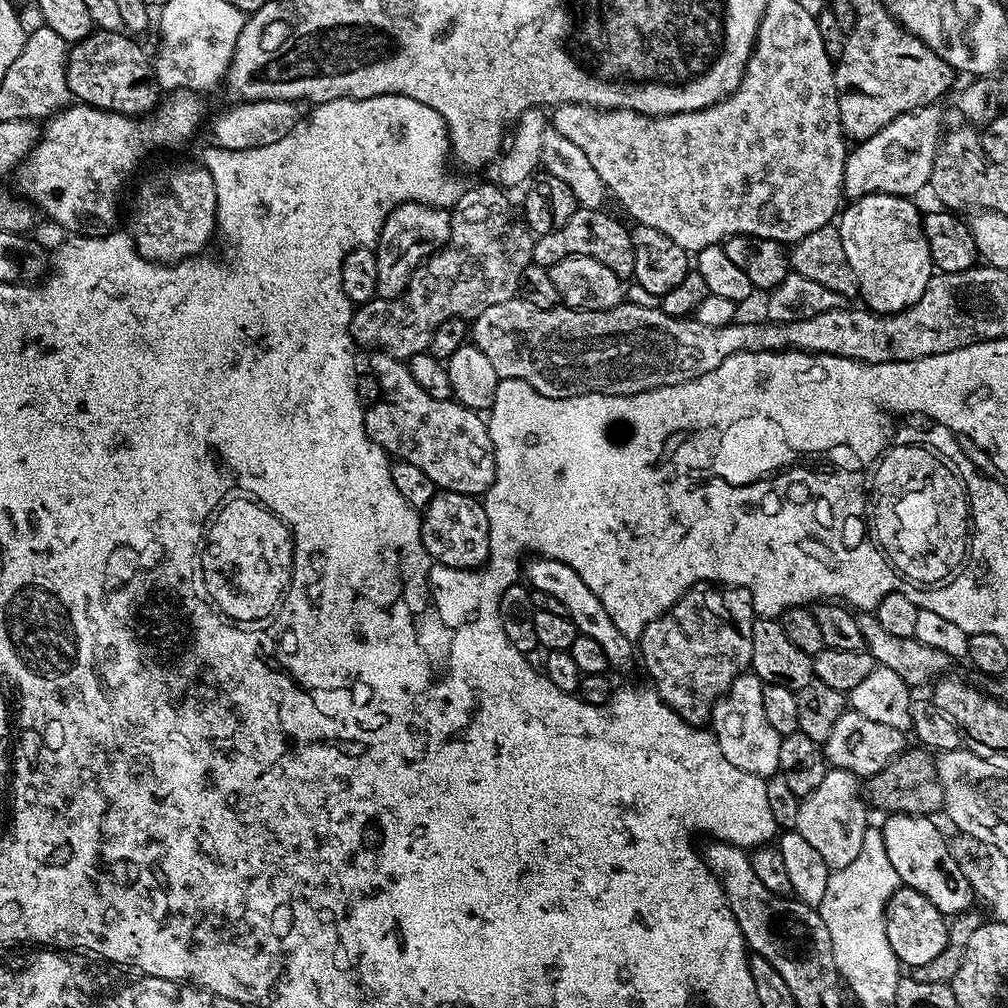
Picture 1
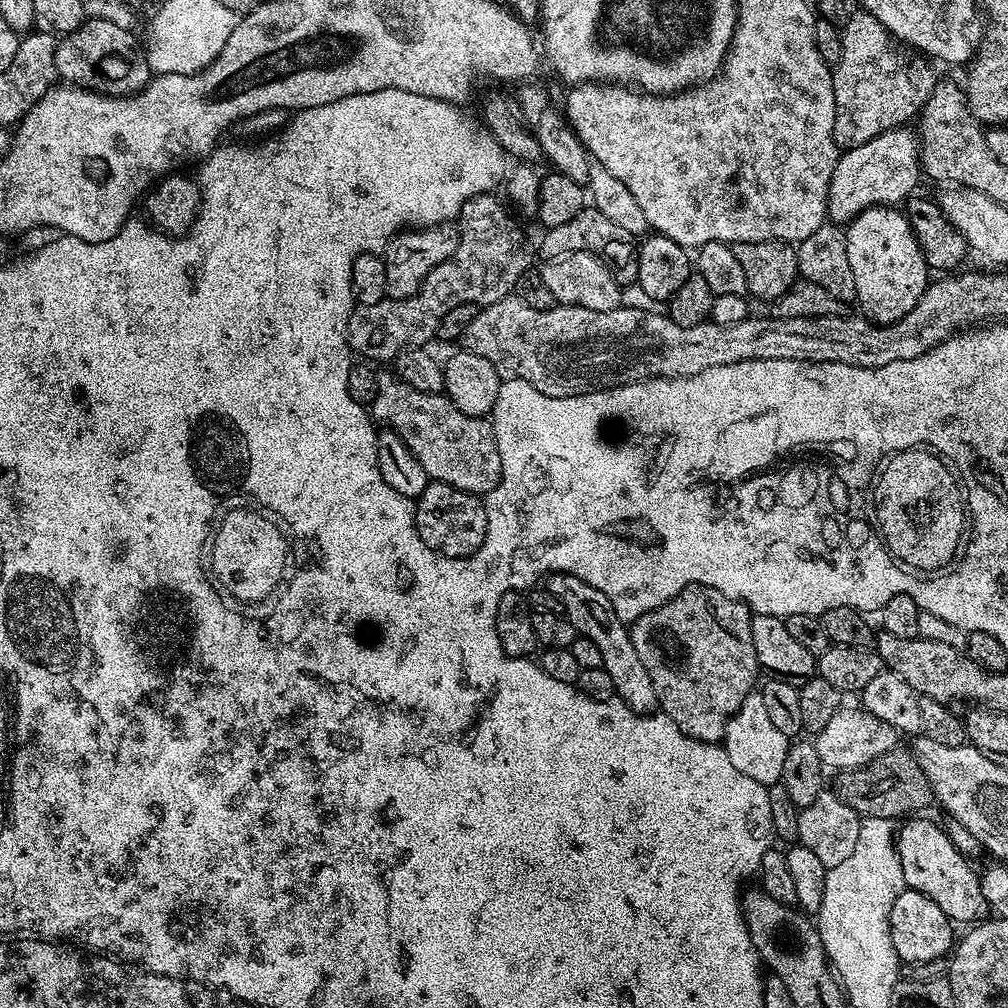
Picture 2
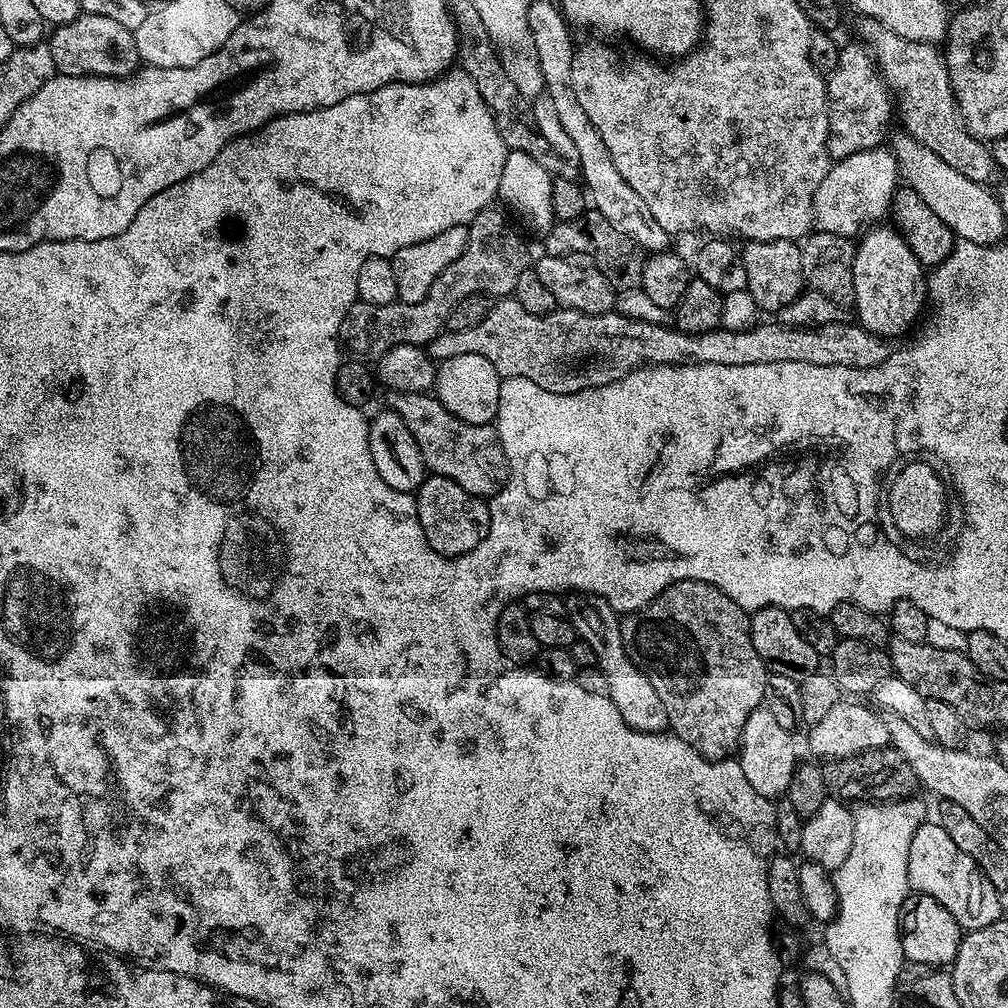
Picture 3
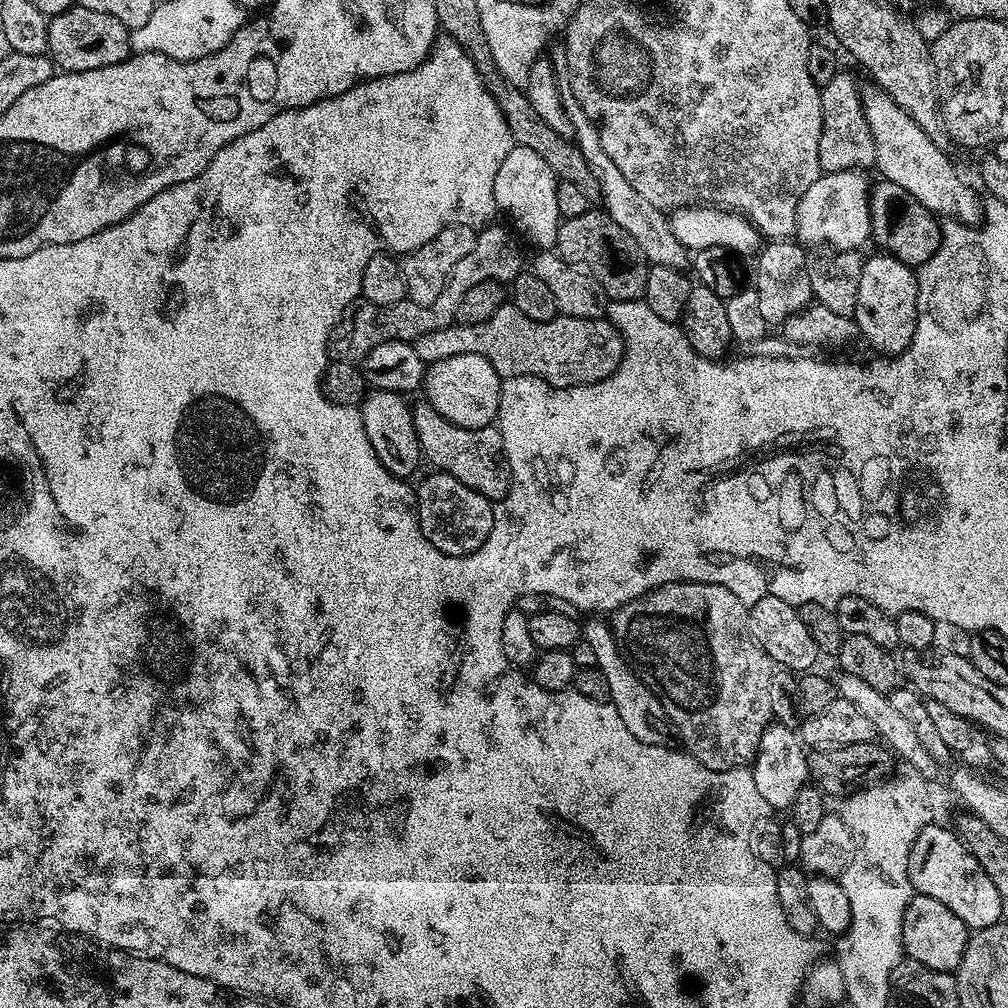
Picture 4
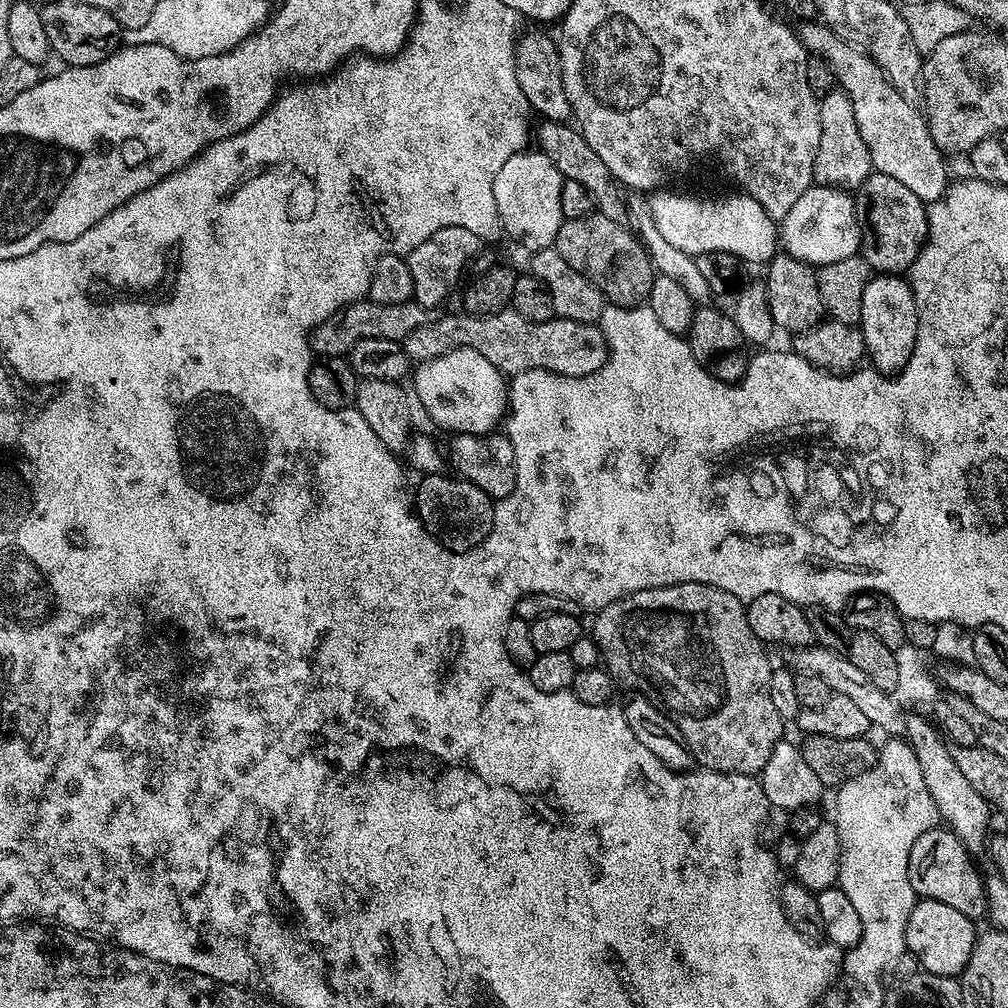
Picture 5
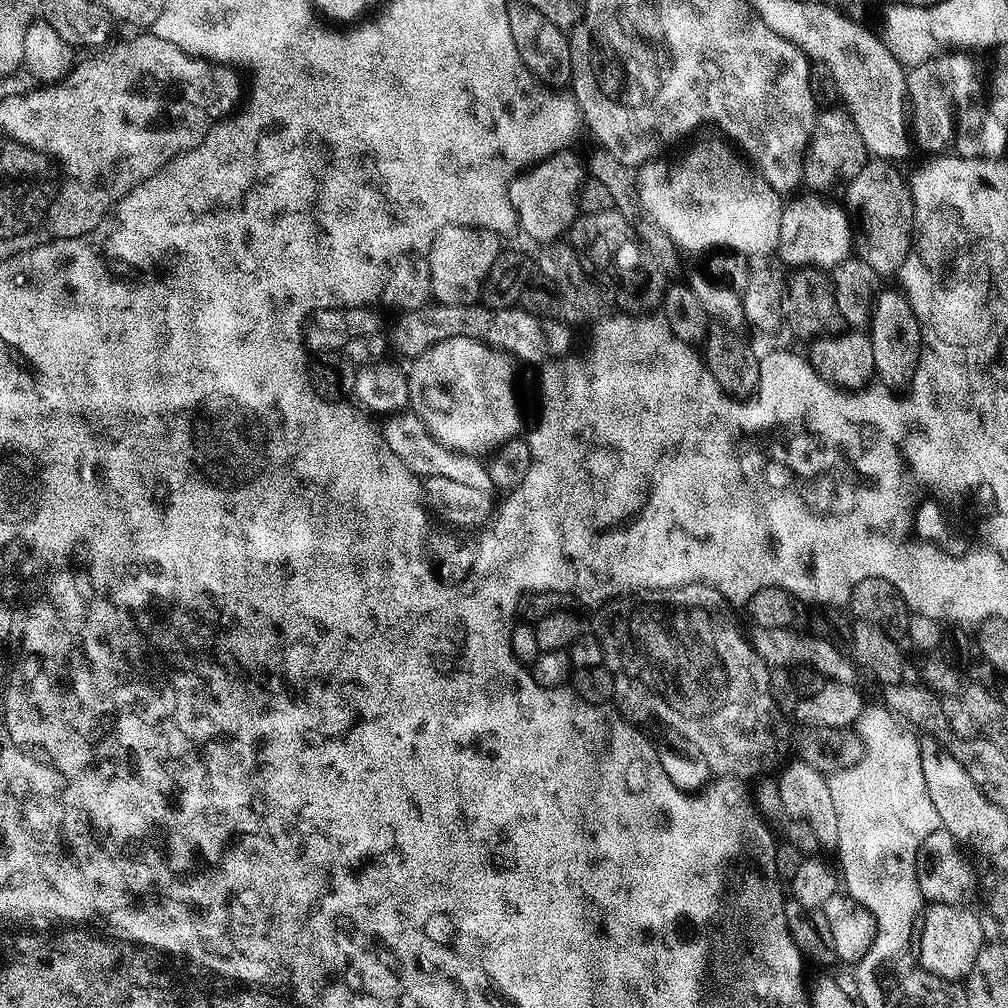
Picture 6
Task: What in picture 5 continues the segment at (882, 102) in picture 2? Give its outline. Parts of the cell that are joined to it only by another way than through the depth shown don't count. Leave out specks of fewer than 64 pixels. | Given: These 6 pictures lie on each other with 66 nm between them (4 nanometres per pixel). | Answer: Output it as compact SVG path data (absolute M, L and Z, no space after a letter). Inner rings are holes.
M833 90L820 101L820 125L822 134L818 142L818 154L814 158L814 180L818 184L830 184L834 188L855 189L873 171L870 150L866 150L866 142L862 142L862 134L858 134L858 122L854 118L854 106L848 93Z

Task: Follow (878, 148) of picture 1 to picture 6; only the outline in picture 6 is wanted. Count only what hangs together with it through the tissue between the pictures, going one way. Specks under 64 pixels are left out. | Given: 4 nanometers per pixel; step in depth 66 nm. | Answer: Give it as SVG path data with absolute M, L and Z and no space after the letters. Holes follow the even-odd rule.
M808 194L805 200L792 200L783 205L780 214L780 228L779 228L779 243L778 243L778 253L780 252L780 260L784 264L789 264L789 269L795 270L797 268L819 268L821 270L831 270L836 267L836 265L841 264L843 260L849 259L854 252L854 225L845 209L841 207L839 203L835 204L834 201L828 200L832 198L825 198L820 194Z

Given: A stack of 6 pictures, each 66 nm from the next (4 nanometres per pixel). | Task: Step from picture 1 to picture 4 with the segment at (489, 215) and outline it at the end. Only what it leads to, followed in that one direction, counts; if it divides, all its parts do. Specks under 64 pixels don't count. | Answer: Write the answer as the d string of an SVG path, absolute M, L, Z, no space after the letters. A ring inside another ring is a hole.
M492 222L477 231L474 250L470 250L470 254L466 254L466 258L461 258L458 266L454 266L454 270L450 270L450 279L446 282L442 294L438 294L438 298L434 298L434 302L430 306L418 306L407 298L397 304L361 303L360 309L357 307L351 315L341 319L332 330L330 348L335 359L337 356L340 362L356 362L370 354L379 343L395 340L414 342L418 338L422 338L422 334L430 334L430 330L442 330L453 324L458 302L462 302L462 297L473 286L478 286L478 282L512 281L522 271L525 264L523 258L520 257L520 248L516 245L517 237L507 227L505 228L499 228L496 222Z

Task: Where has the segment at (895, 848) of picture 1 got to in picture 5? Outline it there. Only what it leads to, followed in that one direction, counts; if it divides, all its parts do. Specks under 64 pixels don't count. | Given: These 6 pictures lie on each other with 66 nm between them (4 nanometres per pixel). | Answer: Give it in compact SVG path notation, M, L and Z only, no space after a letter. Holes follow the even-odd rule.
M947 827L931 828L926 834L914 842L910 850L908 873L917 897L926 900L946 902L946 906L954 906L954 910L973 918L985 915L988 898L986 880L976 869L973 853Z

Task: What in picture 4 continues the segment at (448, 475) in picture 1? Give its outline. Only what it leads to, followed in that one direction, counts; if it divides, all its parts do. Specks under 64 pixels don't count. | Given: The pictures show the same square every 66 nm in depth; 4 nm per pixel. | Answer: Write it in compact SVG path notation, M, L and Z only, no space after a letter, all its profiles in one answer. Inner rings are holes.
M420 402L420 405L417 403L413 407L413 416L421 453L427 461L429 459L433 463L432 466L437 471L450 474L493 502L499 502L507 496L512 485L512 472L507 459L502 455L504 443L497 427L454 426L427 402Z

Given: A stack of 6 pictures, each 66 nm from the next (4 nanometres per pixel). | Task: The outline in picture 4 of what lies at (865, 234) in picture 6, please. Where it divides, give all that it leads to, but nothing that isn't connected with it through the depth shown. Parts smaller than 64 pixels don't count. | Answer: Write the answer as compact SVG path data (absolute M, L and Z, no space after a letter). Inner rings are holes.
M883 178L877 179L877 181L877 184L871 185L868 198L870 222L872 223L871 243L873 245L876 243L880 247L877 249L881 253L898 258L913 270L919 269L920 265L930 262L930 258L934 258L934 254L940 249L941 221L933 213L928 212L926 206L922 206L922 202L918 202L918 198L914 198L914 194L906 194L906 190L902 190L902 186L894 186L894 182Z

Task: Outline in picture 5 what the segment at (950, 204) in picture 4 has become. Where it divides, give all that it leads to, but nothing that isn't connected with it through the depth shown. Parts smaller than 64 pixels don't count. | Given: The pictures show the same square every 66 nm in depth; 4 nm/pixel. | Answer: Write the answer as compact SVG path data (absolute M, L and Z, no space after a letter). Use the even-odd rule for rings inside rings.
M817 22L802 25L798 28L798 35L809 53L832 65L839 87L848 93L858 122L858 134L862 134L862 142L866 142L866 150L870 150L873 169L898 178L902 186L918 194L922 201L931 202L939 198L950 183L950 175L944 165L946 156L931 137L925 113L916 112L915 106L904 97L907 95L888 81L878 62L874 62L874 58L859 44L845 38L839 31Z

